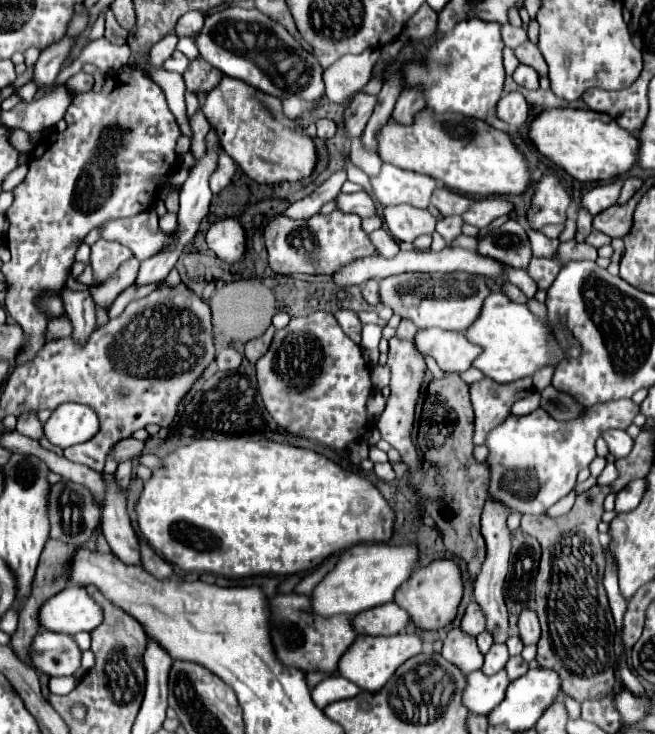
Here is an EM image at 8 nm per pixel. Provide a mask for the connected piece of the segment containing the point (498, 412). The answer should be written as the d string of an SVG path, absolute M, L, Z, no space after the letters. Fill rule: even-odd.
M488 377L472 383L470 395L472 395L474 415L476 415L474 443L482 445L486 441L486 435L498 425L498 421L504 421L510 415L510 407L518 399L524 399L530 391L532 391L530 377L524 377L520 381L512 381L512 383L504 383L504 385L496 383Z

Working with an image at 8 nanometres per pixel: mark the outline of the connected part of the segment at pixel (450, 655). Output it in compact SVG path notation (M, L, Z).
M460 627L448 631L442 647L442 657L458 665L466 675L474 669L480 669L484 663L484 655L476 645L476 637L468 637L468 633L464 633Z

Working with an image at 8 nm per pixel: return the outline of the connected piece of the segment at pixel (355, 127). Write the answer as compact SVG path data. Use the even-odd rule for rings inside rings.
M356 93L350 107L346 109L344 113L344 119L346 119L346 133L348 137L358 137L362 135L372 111L374 111L374 105L376 105L376 95L366 95L366 93Z

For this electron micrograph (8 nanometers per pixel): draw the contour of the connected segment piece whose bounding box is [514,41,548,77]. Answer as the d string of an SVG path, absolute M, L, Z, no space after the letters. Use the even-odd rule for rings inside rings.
M526 41L524 45L520 45L516 51L516 59L520 61L520 63L524 63L524 65L530 65L530 67L534 67L542 77L544 75L548 75L548 67L546 67L546 61L544 61L544 57L542 57L542 53L540 53L540 49L534 45L534 43L530 43L530 41Z

